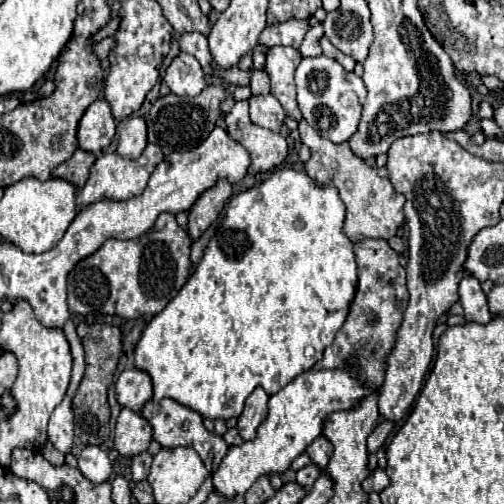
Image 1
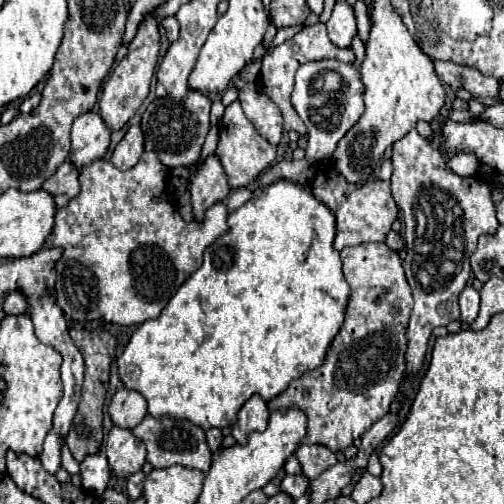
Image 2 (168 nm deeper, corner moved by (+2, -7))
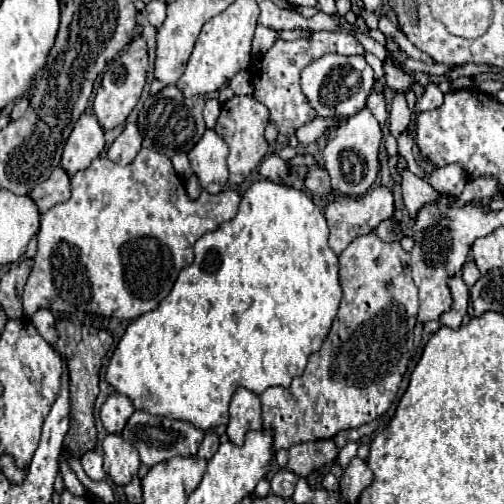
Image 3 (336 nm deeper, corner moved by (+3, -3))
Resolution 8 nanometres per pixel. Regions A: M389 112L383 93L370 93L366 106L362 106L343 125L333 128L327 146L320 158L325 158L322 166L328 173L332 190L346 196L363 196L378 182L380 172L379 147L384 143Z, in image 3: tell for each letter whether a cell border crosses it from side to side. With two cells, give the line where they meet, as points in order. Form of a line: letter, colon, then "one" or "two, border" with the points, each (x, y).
A: two, border (366, 105), (376, 119), (385, 126)

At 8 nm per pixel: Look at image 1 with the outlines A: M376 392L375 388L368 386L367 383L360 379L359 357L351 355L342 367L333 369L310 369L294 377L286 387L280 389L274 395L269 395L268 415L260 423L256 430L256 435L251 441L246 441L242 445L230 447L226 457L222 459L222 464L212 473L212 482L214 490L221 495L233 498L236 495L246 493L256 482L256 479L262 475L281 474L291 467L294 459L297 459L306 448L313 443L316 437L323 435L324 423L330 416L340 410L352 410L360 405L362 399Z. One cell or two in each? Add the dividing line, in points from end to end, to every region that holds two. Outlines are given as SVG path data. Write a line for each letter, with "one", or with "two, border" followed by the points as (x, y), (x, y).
A: one

